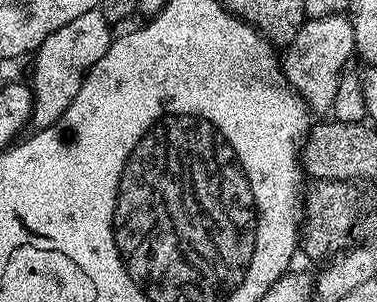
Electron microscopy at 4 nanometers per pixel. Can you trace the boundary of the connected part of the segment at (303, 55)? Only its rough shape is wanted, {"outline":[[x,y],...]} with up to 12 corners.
{"outline":[[350,16],[304,20],[281,68],[326,114],[355,40]]}

